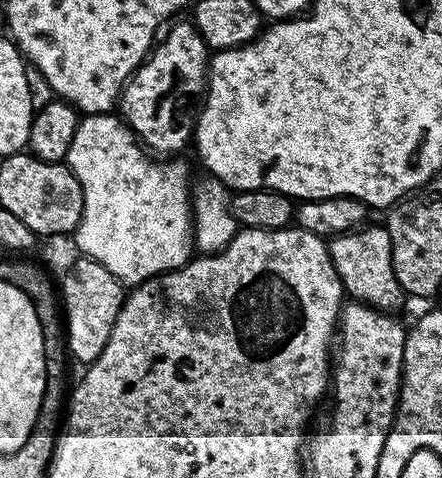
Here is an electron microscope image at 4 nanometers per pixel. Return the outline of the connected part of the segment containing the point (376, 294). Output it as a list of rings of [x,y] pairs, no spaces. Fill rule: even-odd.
[[[362,225],[345,234],[338,234],[328,243],[329,255],[346,295],[376,310],[397,312],[407,295],[395,280],[395,264],[391,260],[391,236],[384,225]]]

